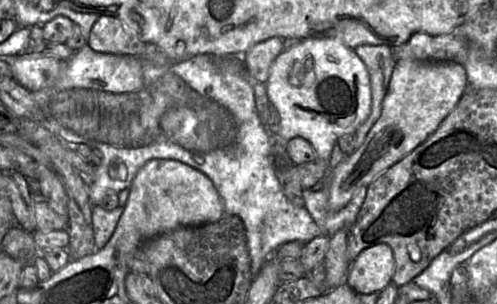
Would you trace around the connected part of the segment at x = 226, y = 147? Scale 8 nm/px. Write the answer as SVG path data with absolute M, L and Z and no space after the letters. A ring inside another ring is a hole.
M85 45L80 50L75 51L75 54L69 59L61 60L59 76L51 86L33 93L34 100L42 115L42 120L39 122L41 125L58 137L66 147L75 149L74 145L87 144L101 151L103 155L101 164L95 168L94 181L88 187L88 196L94 205L92 210L92 226L96 250L102 249L109 242L124 211L124 207L120 206L112 211L106 211L99 205L101 200L109 192L119 193L126 188L130 188L138 170L152 159L172 159L180 161L199 170L213 182L223 202L224 216L236 215L240 217L247 229L253 279L256 277L267 258L282 245L293 241L307 244L321 234L318 226L307 211L307 208L298 207L291 203L279 185L269 162L269 153L273 140L266 133L256 110L252 82L244 78L243 75L231 73L221 68L221 59L219 59L219 57L225 56L197 55L182 62L169 60L168 63L157 64L140 57L95 52L88 45Z

